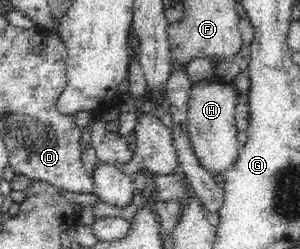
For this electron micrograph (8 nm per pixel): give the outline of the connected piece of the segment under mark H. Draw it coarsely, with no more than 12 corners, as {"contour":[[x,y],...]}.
{"contour":[[229,83],[192,85],[188,134],[200,164],[223,175],[240,151]]}

